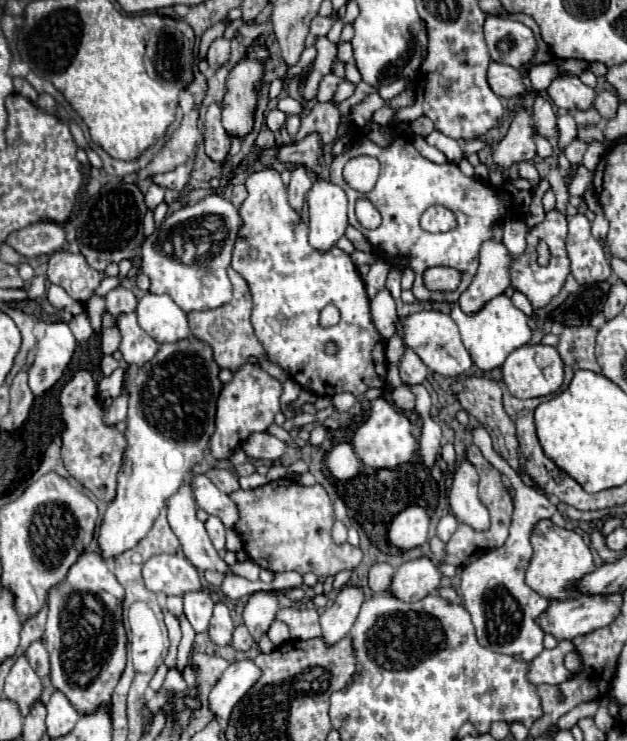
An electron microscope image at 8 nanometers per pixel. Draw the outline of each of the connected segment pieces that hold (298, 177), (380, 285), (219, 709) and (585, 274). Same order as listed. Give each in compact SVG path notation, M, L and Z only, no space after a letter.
M295 164L291 168L291 182L289 182L289 204L293 206L293 210L301 212L309 184L311 184L311 178L307 174L307 168L303 164Z
M377 260L377 262L371 266L369 274L365 276L367 292L369 292L369 296L371 296L371 298L373 298L373 296L375 296L379 290L382 290L385 287L388 273L389 267L385 266L381 260Z
M245 658L233 662L209 692L209 710L213 712L213 716L227 720L235 704L259 680L259 676L261 670L253 664L253 660Z
M567 216L567 256L571 260L571 274L579 284L605 282L611 276L605 248L591 236L591 222L583 216Z

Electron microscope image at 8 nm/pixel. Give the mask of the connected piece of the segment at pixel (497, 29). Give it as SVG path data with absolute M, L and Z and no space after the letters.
M487 16L485 42L491 60L519 68L533 60L537 52L537 40L531 28L521 22L505 20L499 16Z

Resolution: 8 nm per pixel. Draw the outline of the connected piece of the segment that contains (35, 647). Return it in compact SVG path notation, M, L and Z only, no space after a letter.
M35 640L35 642L27 648L25 654L29 656L29 662L33 664L33 670L37 672L37 676L43 678L43 676L49 674L49 652L47 652L43 640Z

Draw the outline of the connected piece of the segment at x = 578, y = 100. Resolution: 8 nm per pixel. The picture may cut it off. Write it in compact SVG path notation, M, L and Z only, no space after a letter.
M559 74L553 78L553 82L547 88L547 96L553 104L565 110L585 110L595 100L595 90L585 86L577 76L573 74Z

